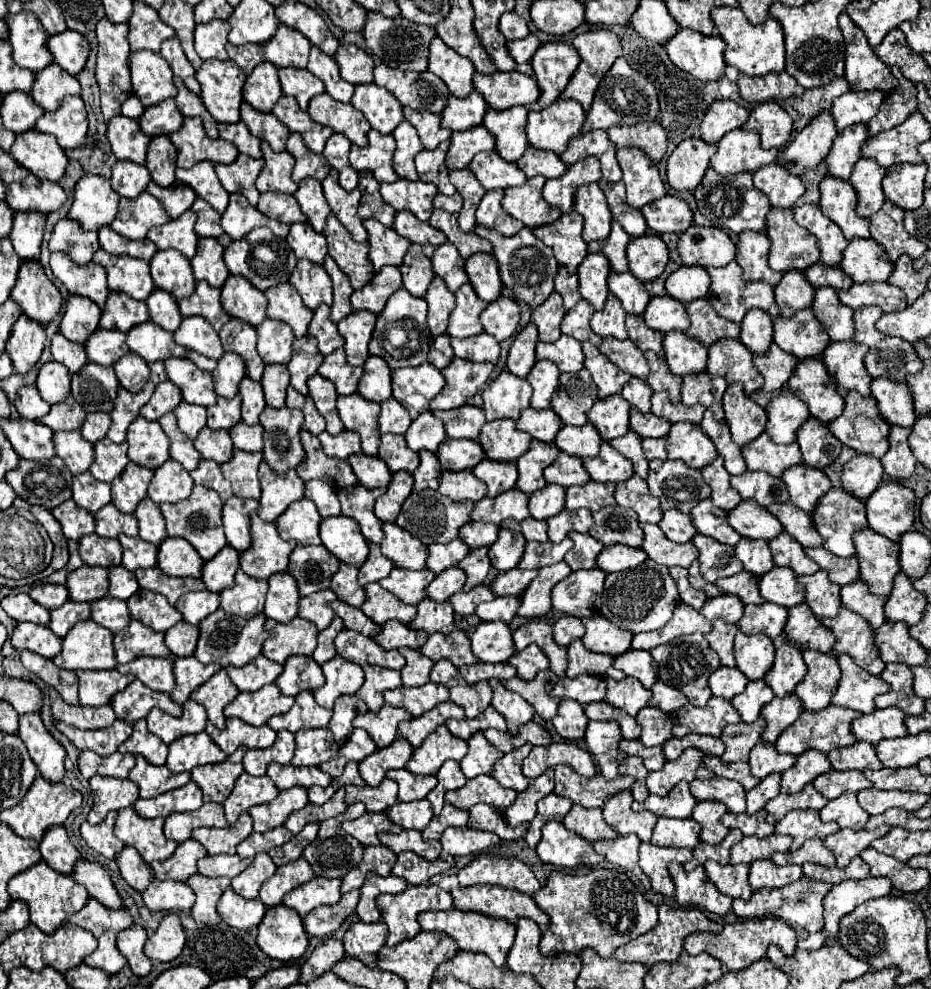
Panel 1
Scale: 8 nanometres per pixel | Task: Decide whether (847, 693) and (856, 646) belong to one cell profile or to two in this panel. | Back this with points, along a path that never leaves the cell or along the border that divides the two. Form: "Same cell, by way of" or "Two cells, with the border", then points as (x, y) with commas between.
Two cells, with the border (836, 655), (848, 654), (855, 659), (855, 662), (860, 667), (866, 669), (868, 673), (881, 676)

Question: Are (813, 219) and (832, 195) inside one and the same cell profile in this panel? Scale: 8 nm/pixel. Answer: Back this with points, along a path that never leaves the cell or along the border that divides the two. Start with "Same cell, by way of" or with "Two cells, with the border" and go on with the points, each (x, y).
Two cells, with the border (819, 204), (822, 213), (828, 219), (838, 224), (844, 237), (849, 242)

